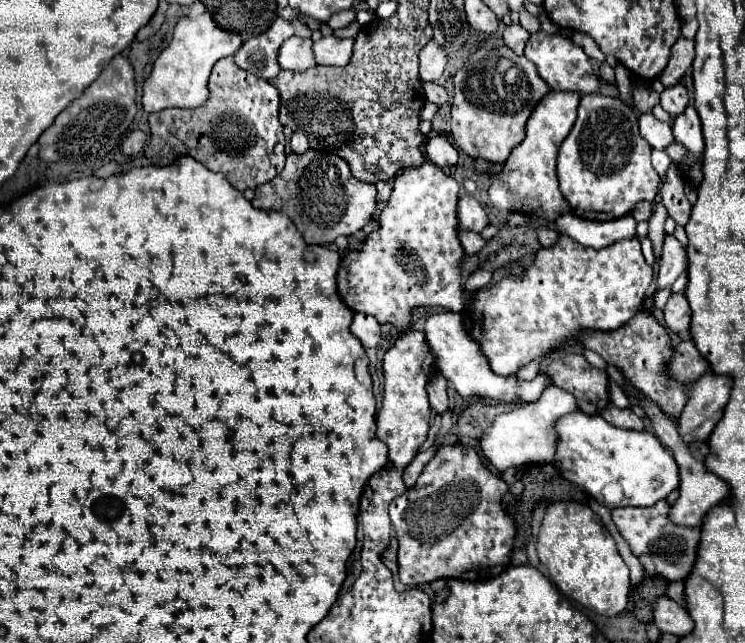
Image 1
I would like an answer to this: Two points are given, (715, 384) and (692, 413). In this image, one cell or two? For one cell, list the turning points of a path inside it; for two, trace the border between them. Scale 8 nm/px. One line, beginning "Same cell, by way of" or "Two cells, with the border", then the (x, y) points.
Same cell, by way of (699, 396)

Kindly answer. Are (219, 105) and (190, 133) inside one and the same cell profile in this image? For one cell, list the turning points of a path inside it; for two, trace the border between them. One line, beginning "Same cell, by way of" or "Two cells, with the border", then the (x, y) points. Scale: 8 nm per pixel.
Same cell, by way of (205, 118)

